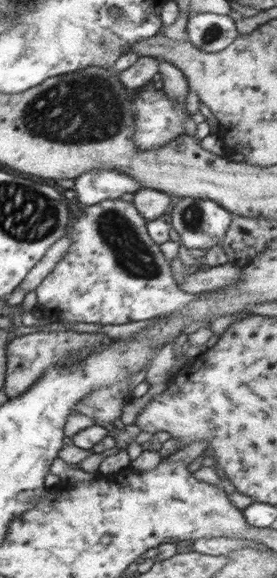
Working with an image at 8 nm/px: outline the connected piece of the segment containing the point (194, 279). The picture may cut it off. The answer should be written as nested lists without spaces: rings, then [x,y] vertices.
[[[225,263],[216,267],[208,266],[205,271],[196,271],[187,275],[180,283],[180,287],[189,294],[199,294],[209,290],[217,290],[222,286],[229,286],[240,279],[240,267]]]

